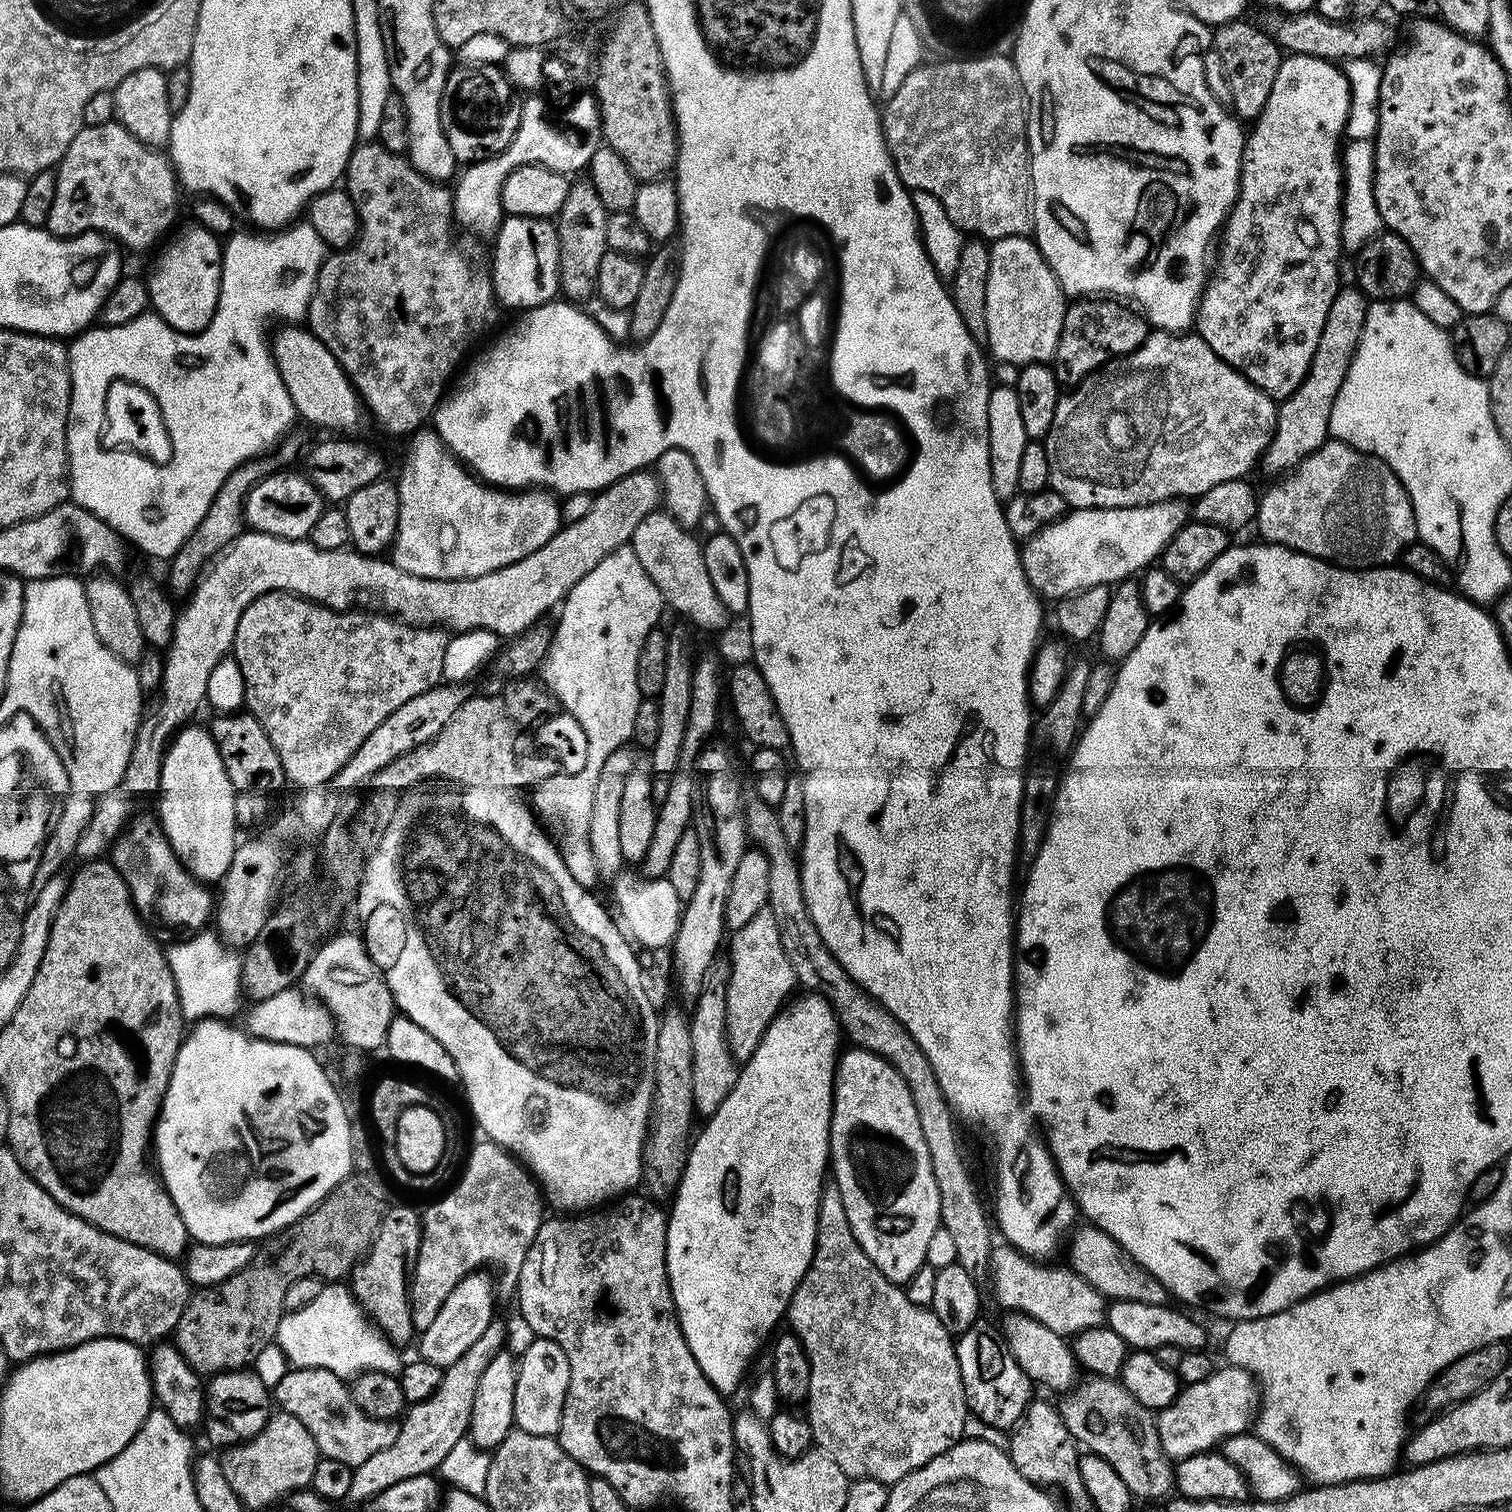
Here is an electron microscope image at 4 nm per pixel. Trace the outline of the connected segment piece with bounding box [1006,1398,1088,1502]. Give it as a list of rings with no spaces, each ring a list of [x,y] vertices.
[[[1040,1398],[1033,1399],[1011,1433],[1006,1451],[1019,1473],[1032,1484],[1053,1484],[1054,1487],[1061,1488],[1072,1500],[1088,1500],[1088,1494],[1079,1476],[1078,1444],[1066,1428],[1066,1422],[1060,1416],[1060,1409],[1055,1403],[1047,1404]]]

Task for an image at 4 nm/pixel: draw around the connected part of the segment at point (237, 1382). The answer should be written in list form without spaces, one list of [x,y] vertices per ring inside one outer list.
[[[256,1371],[218,1372],[209,1380],[212,1381],[207,1381],[204,1394],[206,1425],[208,1440],[216,1450],[231,1448],[233,1444],[241,1444],[259,1434],[272,1417],[274,1408],[270,1403],[270,1390]]]

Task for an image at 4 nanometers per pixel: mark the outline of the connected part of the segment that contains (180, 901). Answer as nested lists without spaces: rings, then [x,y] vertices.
[[[137,815],[129,819],[124,826],[124,831],[117,836],[114,843],[110,846],[110,862],[122,874],[122,878],[128,887],[128,893],[132,895],[132,904],[141,917],[149,918],[153,916],[160,924],[165,924],[168,928],[192,928],[188,930],[200,930],[205,927],[204,924],[213,919],[214,916],[214,892],[212,892],[207,883],[191,876],[184,869],[184,864],[174,854],[170,842],[166,838],[163,828],[160,826],[159,819],[148,816]]]

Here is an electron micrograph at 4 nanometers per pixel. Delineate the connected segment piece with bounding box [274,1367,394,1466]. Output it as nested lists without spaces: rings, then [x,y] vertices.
[[[289,1367],[282,1382],[278,1382],[274,1389],[274,1400],[279,1411],[294,1414],[294,1418],[310,1430],[321,1456],[338,1458],[338,1462],[355,1466],[366,1462],[370,1454],[380,1452],[392,1442],[393,1429],[385,1421],[367,1416],[352,1401],[349,1385],[325,1368]]]

